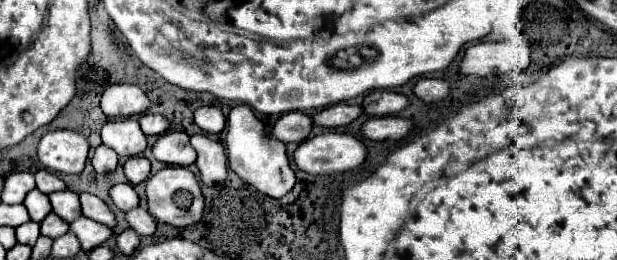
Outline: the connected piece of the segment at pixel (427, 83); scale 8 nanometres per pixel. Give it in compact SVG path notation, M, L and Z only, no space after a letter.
M421 78L413 86L413 94L423 102L437 102L449 94L449 84L439 78Z

